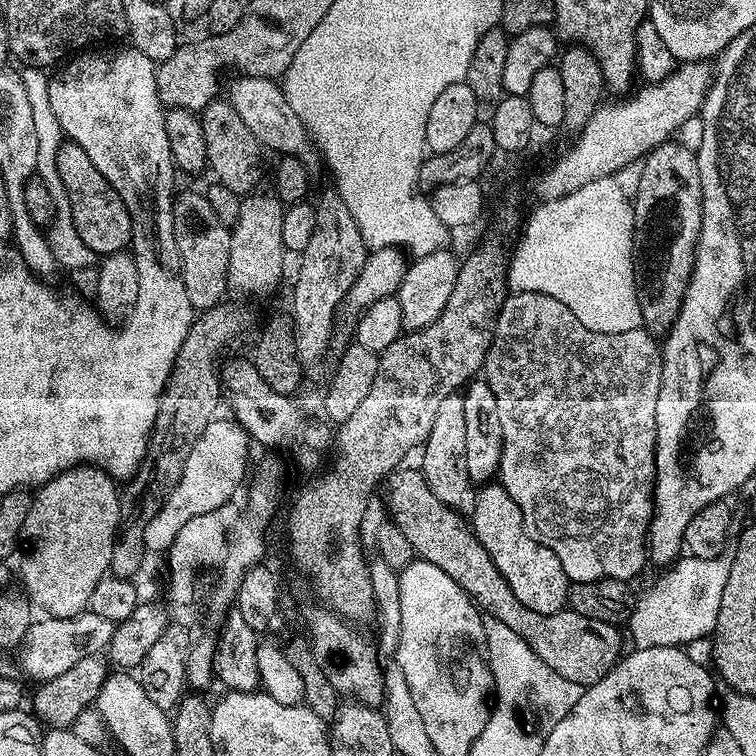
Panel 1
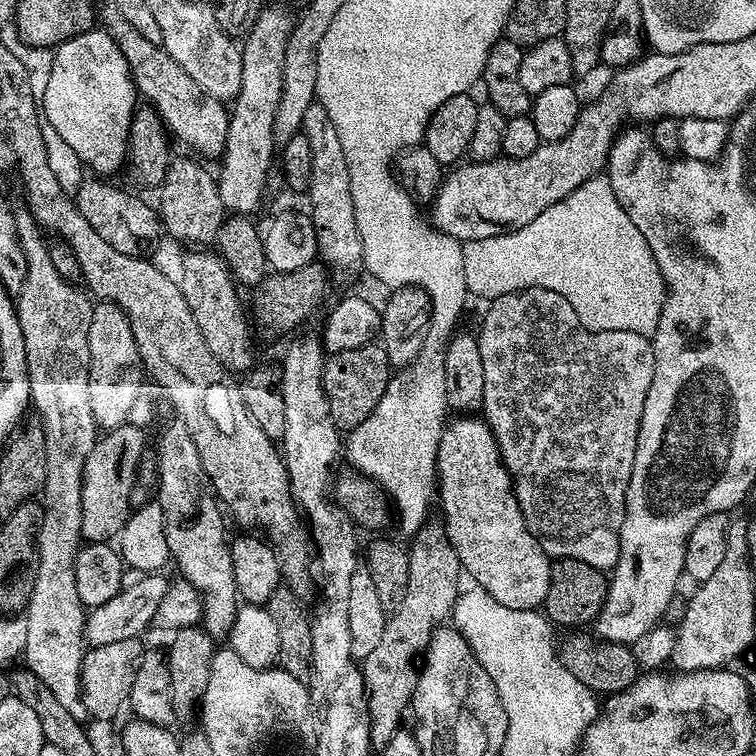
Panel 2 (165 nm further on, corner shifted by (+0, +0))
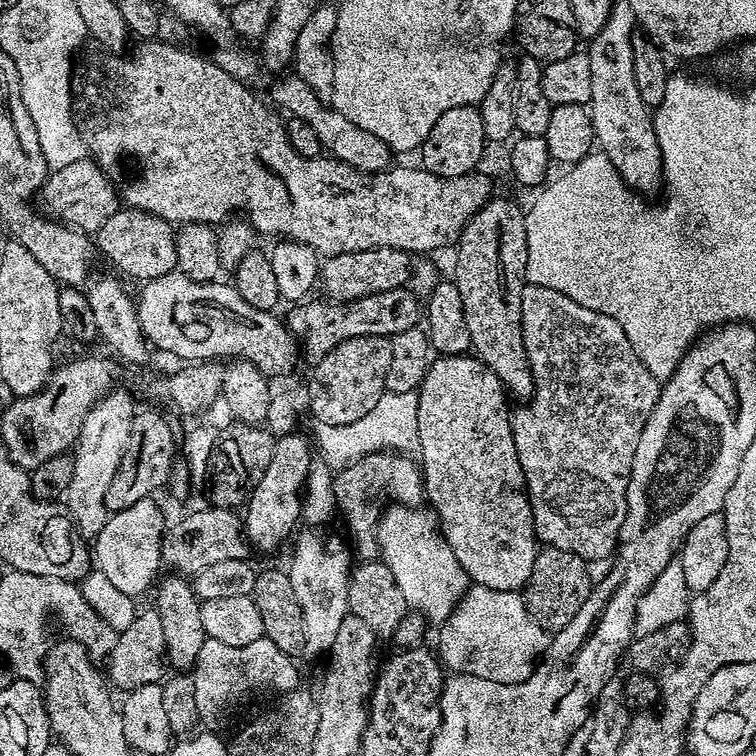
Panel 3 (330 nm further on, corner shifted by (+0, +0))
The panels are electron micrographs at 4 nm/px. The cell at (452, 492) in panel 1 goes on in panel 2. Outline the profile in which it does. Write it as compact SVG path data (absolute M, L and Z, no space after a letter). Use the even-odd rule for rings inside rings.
M424 523L411 537L412 548L407 549L410 582L406 582L406 595L398 607L391 609L378 646L374 646L362 662L364 691L368 693L370 742L376 750L384 748L386 742L401 731L400 719L409 711L416 689L418 661L436 629L451 617L456 598L462 591L458 554L444 533L443 523L432 523Z

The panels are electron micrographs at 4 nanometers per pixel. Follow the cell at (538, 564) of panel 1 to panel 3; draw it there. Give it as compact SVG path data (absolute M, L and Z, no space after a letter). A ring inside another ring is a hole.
M465 354L462 356L440 356L433 360L430 370L426 370L426 378L422 381L416 392L418 398L418 464L424 477L424 494L431 511L434 513L438 527L444 541L454 550L454 558L466 570L469 581L472 584L490 586L490 590L506 590L507 592L520 592L525 582L530 578L534 570L534 558L538 551L536 527L532 521L532 507L528 501L528 489L524 487L524 475L522 466L518 462L518 450L514 450L514 434L512 433L512 412L508 408L509 393L503 382L482 361L477 360L475 355Z

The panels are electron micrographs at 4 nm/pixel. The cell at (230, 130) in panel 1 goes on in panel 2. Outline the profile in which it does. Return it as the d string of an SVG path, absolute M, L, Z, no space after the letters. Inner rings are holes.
M108 10L105 16L103 13L102 20L106 25L106 31L116 39L122 50L122 56L126 58L126 62L130 66L132 81L136 84L137 93L143 99L145 96L148 99L145 101L154 105L156 111L160 113L160 119L166 125L167 131L175 139L177 136L182 143L189 144L194 151L198 152L196 154L199 157L223 157L228 134L229 109L221 101L215 100L210 94L206 94L206 90L202 90L202 86L198 86L198 82L194 82L194 78L190 78L190 74L186 74L186 70L182 70L182 66L178 66L178 62L174 62L174 58L170 58L166 49L154 42L146 42L146 38L142 38L142 34L138 34L138 30L134 30L134 26L130 26L130 22L126 22L126 18L122 18L114 10Z

